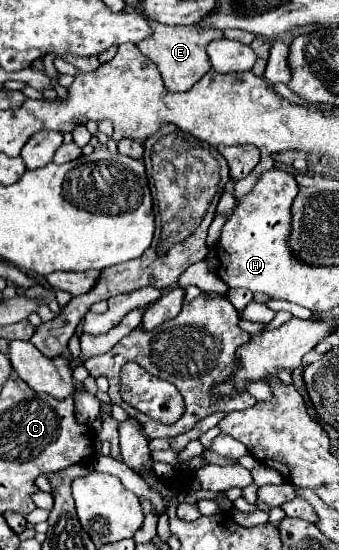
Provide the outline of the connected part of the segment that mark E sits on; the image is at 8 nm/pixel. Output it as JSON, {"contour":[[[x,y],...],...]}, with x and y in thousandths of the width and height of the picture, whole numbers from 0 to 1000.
{"contour":[[[445,40],[451,47],[451,65],[434,69],[428,76],[410,76],[404,87],[469,124],[487,160],[504,167],[546,167],[558,164],[599,135],[622,127],[622,113],[611,102],[611,80],[628,73],[652,73],[658,58],[652,55],[587,55],[581,47],[487,47]]]}

